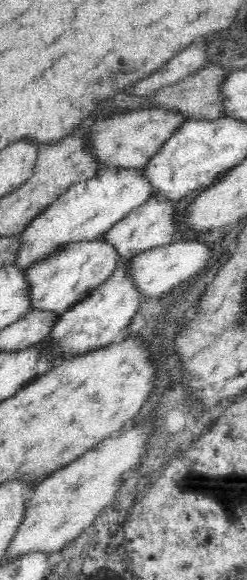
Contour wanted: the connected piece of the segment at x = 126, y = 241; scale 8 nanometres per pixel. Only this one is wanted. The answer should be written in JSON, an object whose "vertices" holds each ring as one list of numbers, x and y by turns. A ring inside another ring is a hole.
{"vertices":[[154,196,142,202,137,208,134,208,127,216,118,220,107,232,104,232,100,238,114,248,118,260,132,259,142,252,152,250,153,248,167,246,173,242,177,234,175,221,176,203,166,202,162,198]]}

